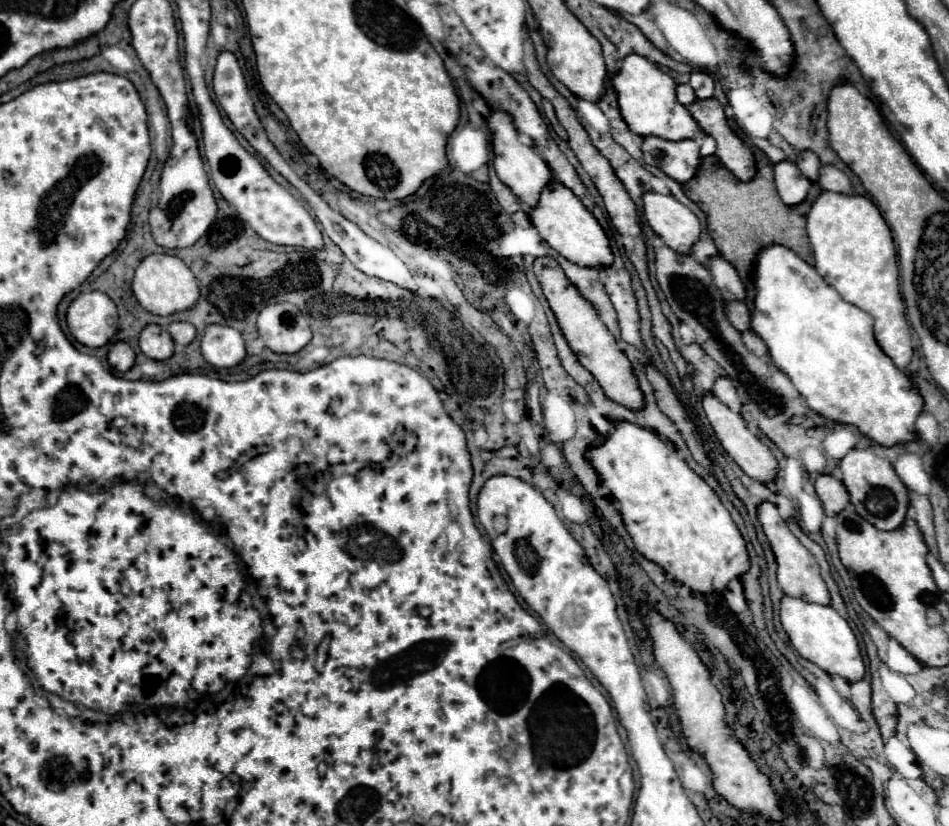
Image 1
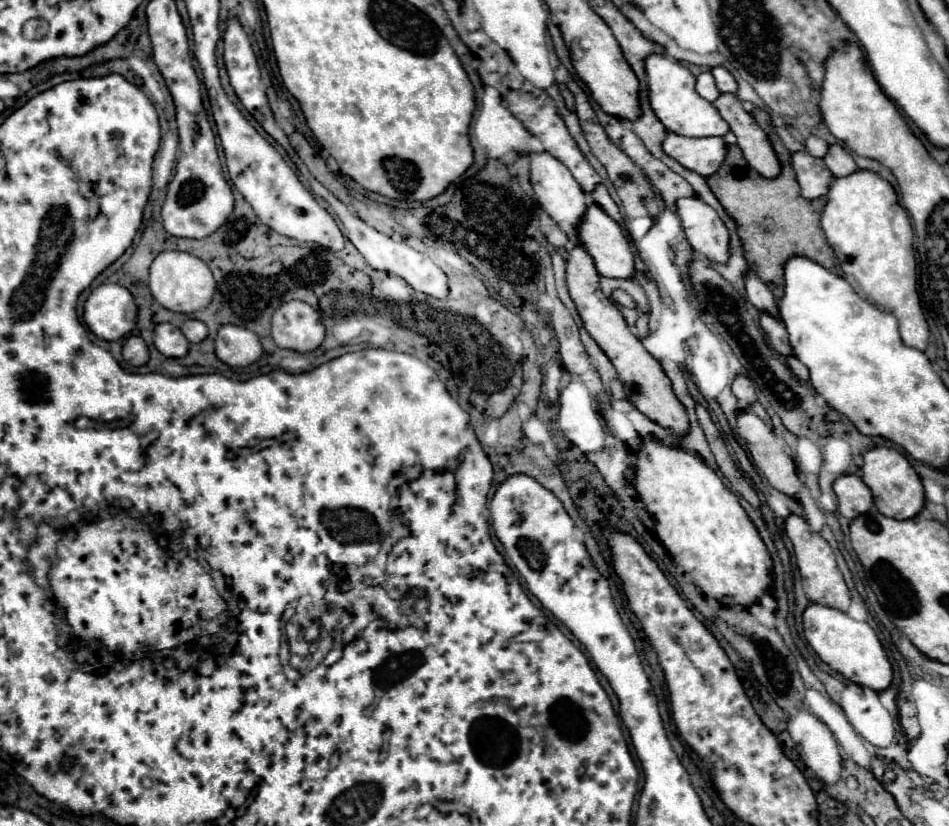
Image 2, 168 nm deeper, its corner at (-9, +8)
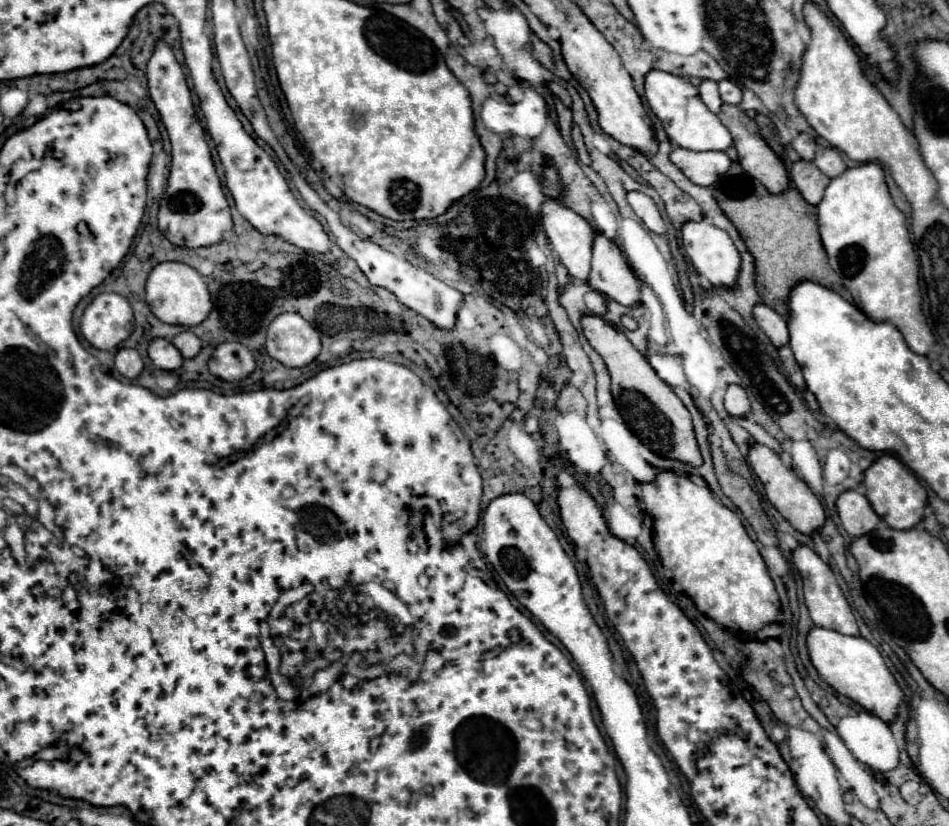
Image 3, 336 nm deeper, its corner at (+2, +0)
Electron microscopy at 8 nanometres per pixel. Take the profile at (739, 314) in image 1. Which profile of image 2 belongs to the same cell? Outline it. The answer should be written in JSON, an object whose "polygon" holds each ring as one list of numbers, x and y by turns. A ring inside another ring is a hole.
{"polygon":[[760,312,760,326,766,332,768,344,782,356,792,354,792,348,788,344,788,332,784,328,784,324,780,320,776,320,772,314,768,312]]}

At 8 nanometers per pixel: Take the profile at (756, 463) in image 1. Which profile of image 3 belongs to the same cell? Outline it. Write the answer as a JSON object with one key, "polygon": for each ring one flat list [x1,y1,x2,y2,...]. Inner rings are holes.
{"polygon":[[753,442,751,444,751,450,749,450,749,464,751,464,753,472,761,478,769,502,779,510,779,514,797,532,801,532,805,536,811,536,813,532,817,532,817,530,823,528,823,524,825,524,825,510,823,510,819,498,809,490,809,486,791,468,787,468,783,464,783,460,771,448]]}

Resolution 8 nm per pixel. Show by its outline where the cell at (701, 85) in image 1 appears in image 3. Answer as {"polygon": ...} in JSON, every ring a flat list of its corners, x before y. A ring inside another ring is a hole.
{"polygon":[[721,80,721,82,719,82,719,92,721,92,723,102,727,102,727,104,741,104,743,92,741,92,741,88,739,88,735,82,731,82,731,80]]}

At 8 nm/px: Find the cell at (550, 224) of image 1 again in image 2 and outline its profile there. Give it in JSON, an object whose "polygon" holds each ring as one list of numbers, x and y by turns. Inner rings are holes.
{"polygon":[[588,204,584,218,580,220,580,226,576,226,576,232,578,232,578,242,592,256,598,274,608,276,608,278,630,278,632,276,637,254,636,246,626,230,618,222,614,222,600,206]]}

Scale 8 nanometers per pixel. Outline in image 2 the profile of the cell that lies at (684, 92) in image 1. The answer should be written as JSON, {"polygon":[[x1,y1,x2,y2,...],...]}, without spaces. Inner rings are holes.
{"polygon":[[702,72,702,74,696,78,696,92,698,92,702,98,706,98,708,102,714,102,714,100,720,96,720,92,718,92,718,88,716,88,714,78,712,78,710,72]]}

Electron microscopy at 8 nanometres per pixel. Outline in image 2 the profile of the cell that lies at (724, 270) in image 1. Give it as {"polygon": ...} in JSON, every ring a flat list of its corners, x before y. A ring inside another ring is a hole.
{"polygon":[[752,272,744,274,744,288,746,288,746,300,760,312,770,312,772,316,778,316,778,304,768,290,768,286]]}

